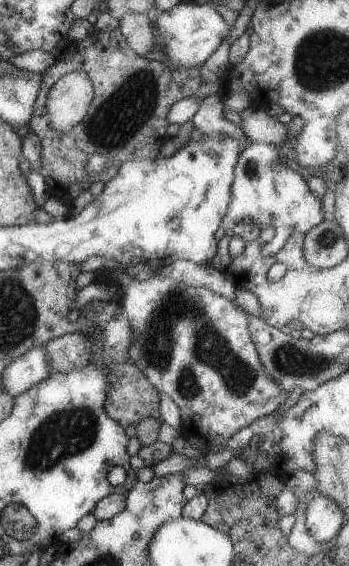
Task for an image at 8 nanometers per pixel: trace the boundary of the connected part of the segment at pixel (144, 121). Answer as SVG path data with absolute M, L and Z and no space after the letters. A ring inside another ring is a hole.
M119 28L112 31L103 32L102 30L93 31L85 39L78 42L67 42L67 51L59 53L53 65L48 67L42 75L42 84L33 103L33 115L28 125L32 129L42 144L43 165L39 172L46 180L47 186L56 188L78 188L78 191L89 190L89 187L96 181L109 181L117 175L121 164L125 162L141 161L144 159L155 160L161 146L169 139L166 120L171 106L183 98L191 98L201 87L201 67L187 68L182 70L172 70L167 68L157 60L149 60L142 55L136 54L132 47L127 43L126 37L120 32ZM71 72L83 72L94 85L95 95L88 112L83 119L73 126L73 129L66 134L55 131L46 116L46 97L54 83L64 75ZM93 154L111 157L113 163L103 171L91 173L87 171L86 163L88 157Z

